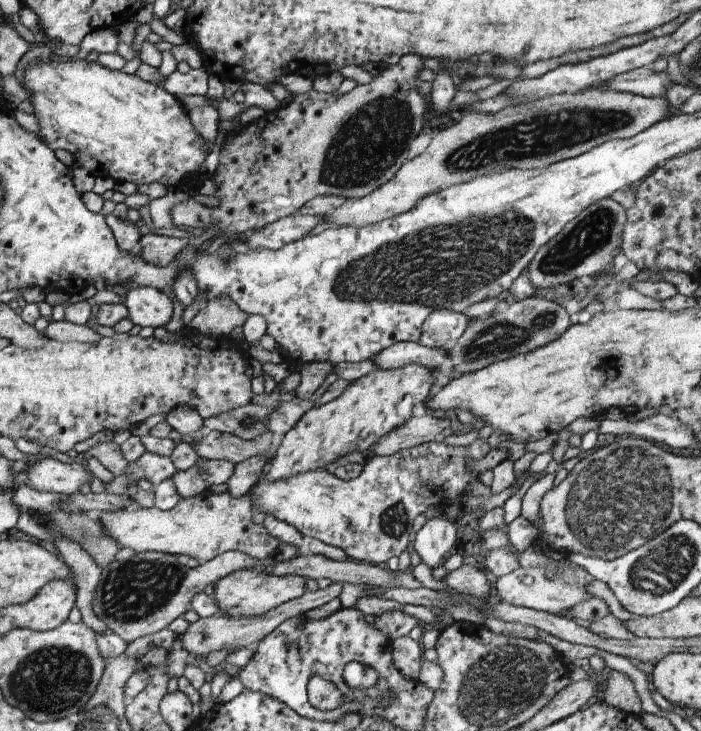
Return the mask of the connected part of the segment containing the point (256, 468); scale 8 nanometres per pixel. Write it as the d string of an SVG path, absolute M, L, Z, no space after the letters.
M254 456L243 462L237 463L234 473L226 482L227 492L233 498L250 494L253 487L259 482L261 473L268 460L262 456Z

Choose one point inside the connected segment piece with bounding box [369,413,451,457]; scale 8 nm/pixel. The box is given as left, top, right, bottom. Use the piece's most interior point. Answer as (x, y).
(418, 430)

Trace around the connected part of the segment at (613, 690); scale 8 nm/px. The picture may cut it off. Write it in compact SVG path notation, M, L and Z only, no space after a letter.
M610 670L605 689L605 703L627 714L641 713L641 702L634 690L632 680L618 670Z

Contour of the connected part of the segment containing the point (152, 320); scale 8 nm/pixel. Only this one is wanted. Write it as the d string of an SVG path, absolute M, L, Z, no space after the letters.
M136 287L130 289L122 298L126 308L129 308L129 319L139 327L164 327L173 318L173 300L164 290L154 287Z

